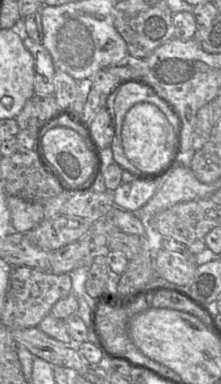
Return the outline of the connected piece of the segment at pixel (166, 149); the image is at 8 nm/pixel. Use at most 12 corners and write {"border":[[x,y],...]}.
{"border":[[151,103],[125,115],[122,146],[134,166],[162,176],[176,128]]}

